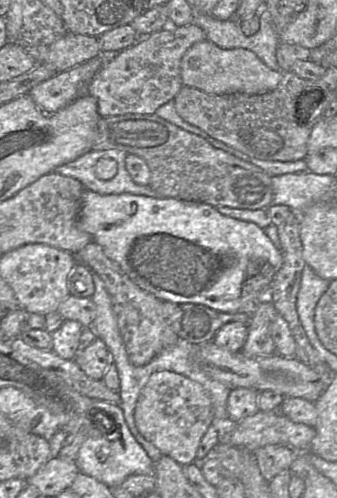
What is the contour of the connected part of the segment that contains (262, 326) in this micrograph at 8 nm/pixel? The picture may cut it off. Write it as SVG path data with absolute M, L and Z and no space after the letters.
M269 299L261 300L250 314L248 335L241 352L248 357L260 357L273 354L275 343L271 335L271 323L278 314Z

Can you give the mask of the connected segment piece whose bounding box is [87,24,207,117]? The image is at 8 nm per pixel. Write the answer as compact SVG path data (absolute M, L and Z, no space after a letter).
M195 24L165 26L113 55L87 86L87 94L95 98L101 117L154 114L184 86L181 78L183 55L193 44L206 39L204 30Z

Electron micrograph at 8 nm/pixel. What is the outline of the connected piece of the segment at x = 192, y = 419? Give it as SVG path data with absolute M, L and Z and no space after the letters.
M171 371L151 374L137 399L134 419L140 433L160 451L187 465L196 459L204 434L212 425L214 409L210 395L198 382Z

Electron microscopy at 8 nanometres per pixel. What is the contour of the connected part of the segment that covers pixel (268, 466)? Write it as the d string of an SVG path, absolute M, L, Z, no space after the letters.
M280 444L266 445L254 452L260 472L268 482L279 473L289 470L298 454L289 446Z

